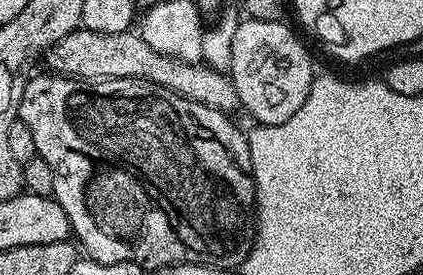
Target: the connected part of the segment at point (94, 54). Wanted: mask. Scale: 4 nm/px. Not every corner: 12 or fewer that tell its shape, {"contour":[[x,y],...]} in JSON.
{"contour":[[78,29],[47,52],[72,79],[146,79],[233,113],[232,78],[132,30]]}

